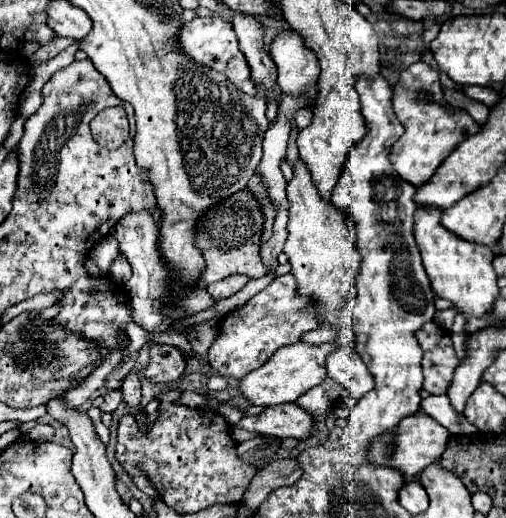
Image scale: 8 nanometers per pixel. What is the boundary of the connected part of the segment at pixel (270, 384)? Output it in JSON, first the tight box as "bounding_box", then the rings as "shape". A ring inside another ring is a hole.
{"bounding_box":[241,343,337,405],"shape":[[[293,343],[283,349],[279,349],[263,367],[251,371],[247,377],[241,379],[241,391],[253,405],[281,405],[281,403],[295,403],[301,395],[305,395],[309,389],[317,387],[325,377],[325,359],[335,351],[337,343],[321,343],[321,345],[309,345],[309,343]]]}

